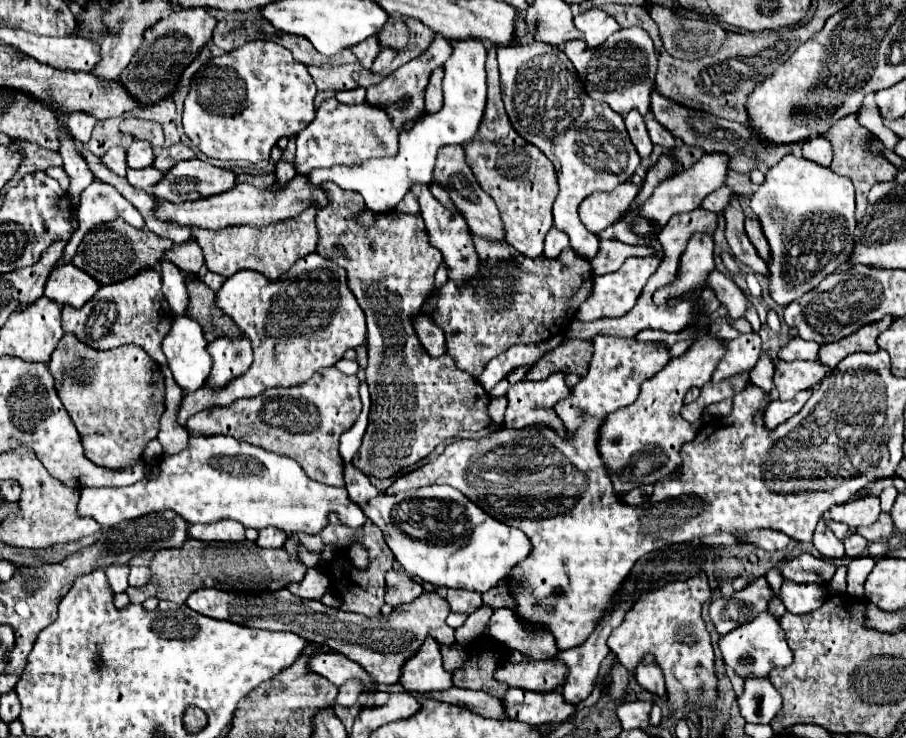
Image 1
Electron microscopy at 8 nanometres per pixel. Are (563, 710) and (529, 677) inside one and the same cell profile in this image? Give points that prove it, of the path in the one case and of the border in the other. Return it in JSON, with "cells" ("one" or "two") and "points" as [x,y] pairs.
{"cells":"two","points":[[507,687],[519,688],[523,691],[530,692],[551,692],[560,690]]}

